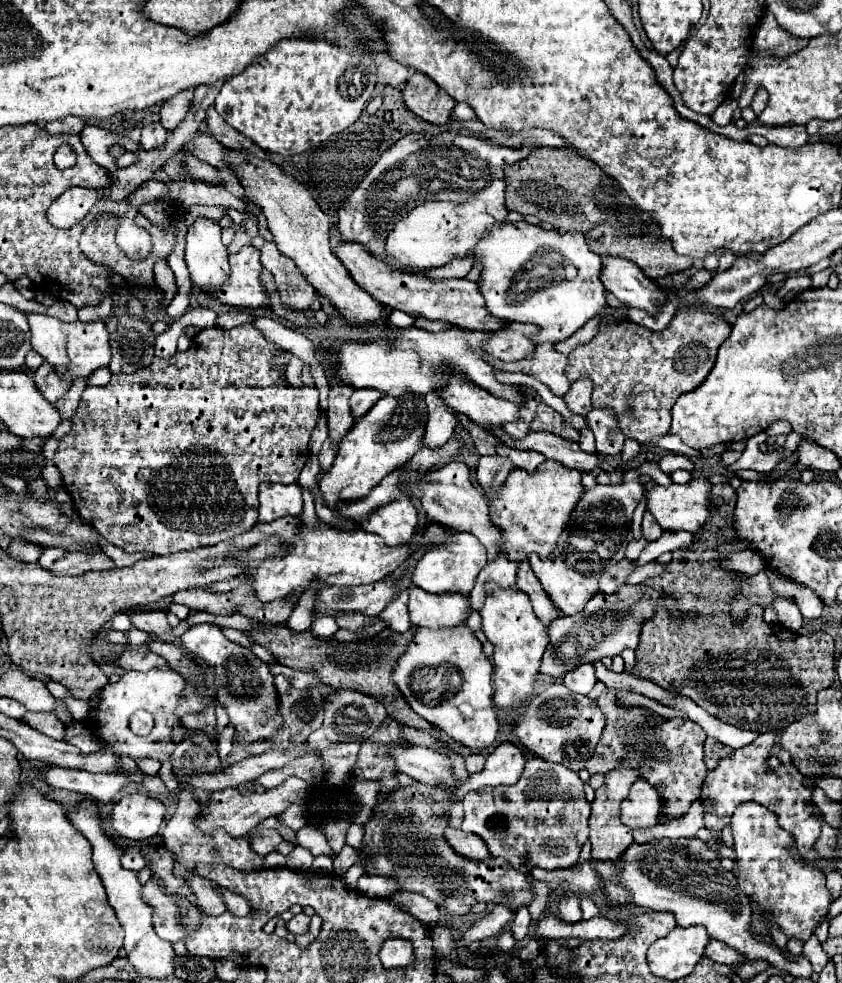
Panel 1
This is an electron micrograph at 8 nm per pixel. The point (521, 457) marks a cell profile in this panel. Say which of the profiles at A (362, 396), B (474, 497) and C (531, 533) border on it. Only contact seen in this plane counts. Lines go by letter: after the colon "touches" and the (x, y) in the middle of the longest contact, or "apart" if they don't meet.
A: apart
B: apart
C: touches (527, 470)

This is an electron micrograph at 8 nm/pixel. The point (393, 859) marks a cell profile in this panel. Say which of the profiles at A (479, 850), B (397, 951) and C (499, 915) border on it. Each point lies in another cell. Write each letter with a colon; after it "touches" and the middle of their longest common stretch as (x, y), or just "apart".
A: touches (458, 852)
B: apart
C: touches (507, 906)

